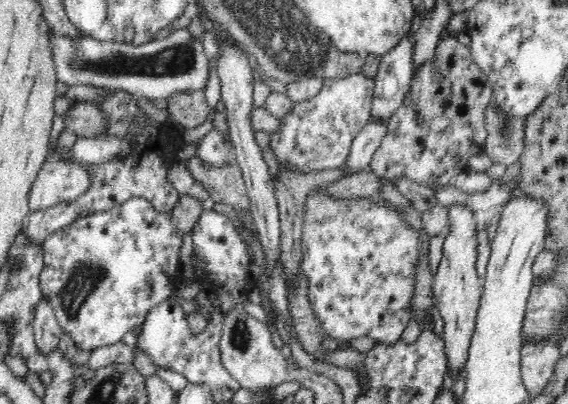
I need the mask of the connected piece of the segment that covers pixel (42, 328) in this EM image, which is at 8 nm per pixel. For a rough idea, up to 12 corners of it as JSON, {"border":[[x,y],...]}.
{"border":[[45,297],[35,308],[36,348],[58,348],[64,331]]}

